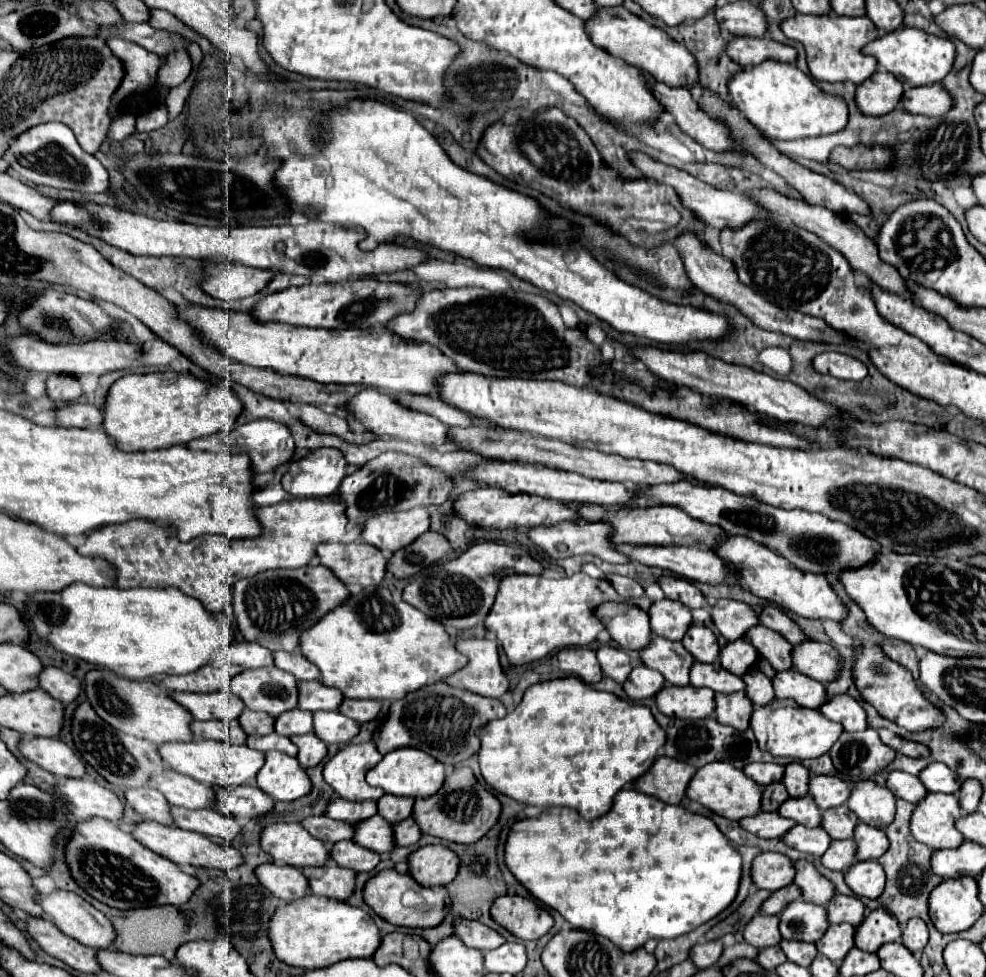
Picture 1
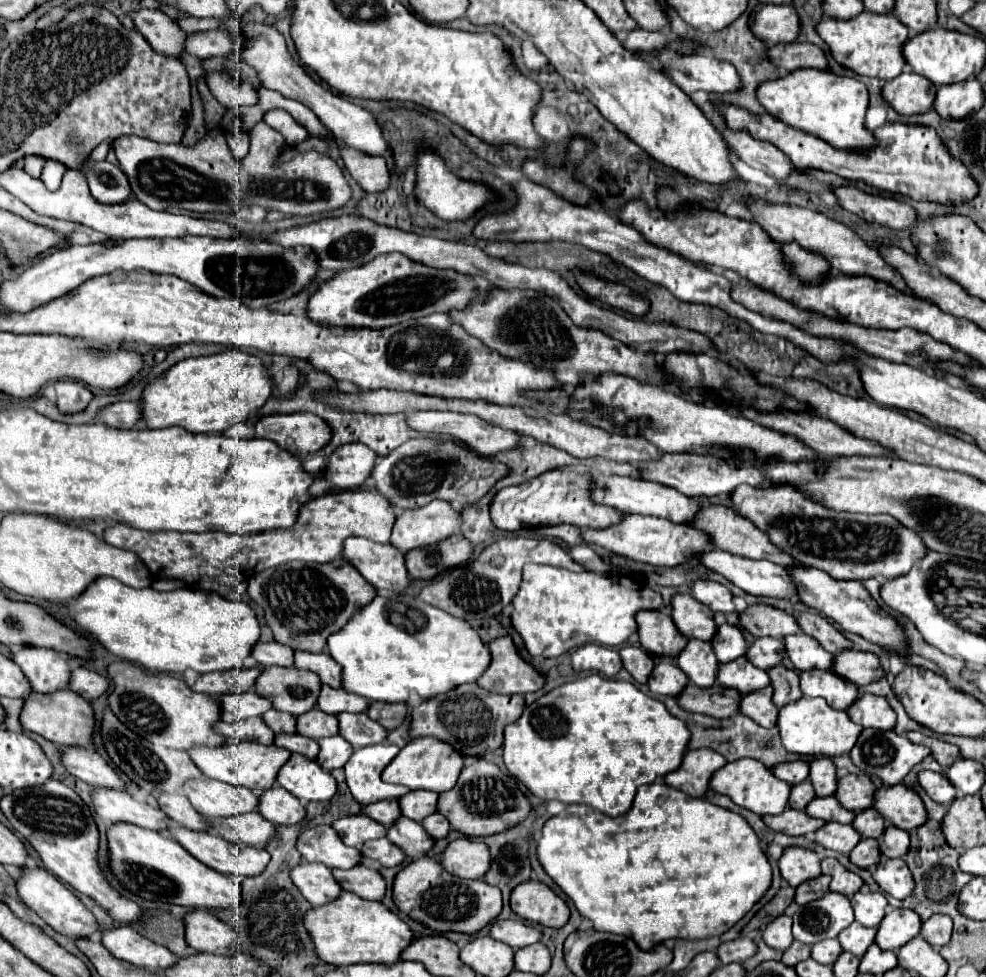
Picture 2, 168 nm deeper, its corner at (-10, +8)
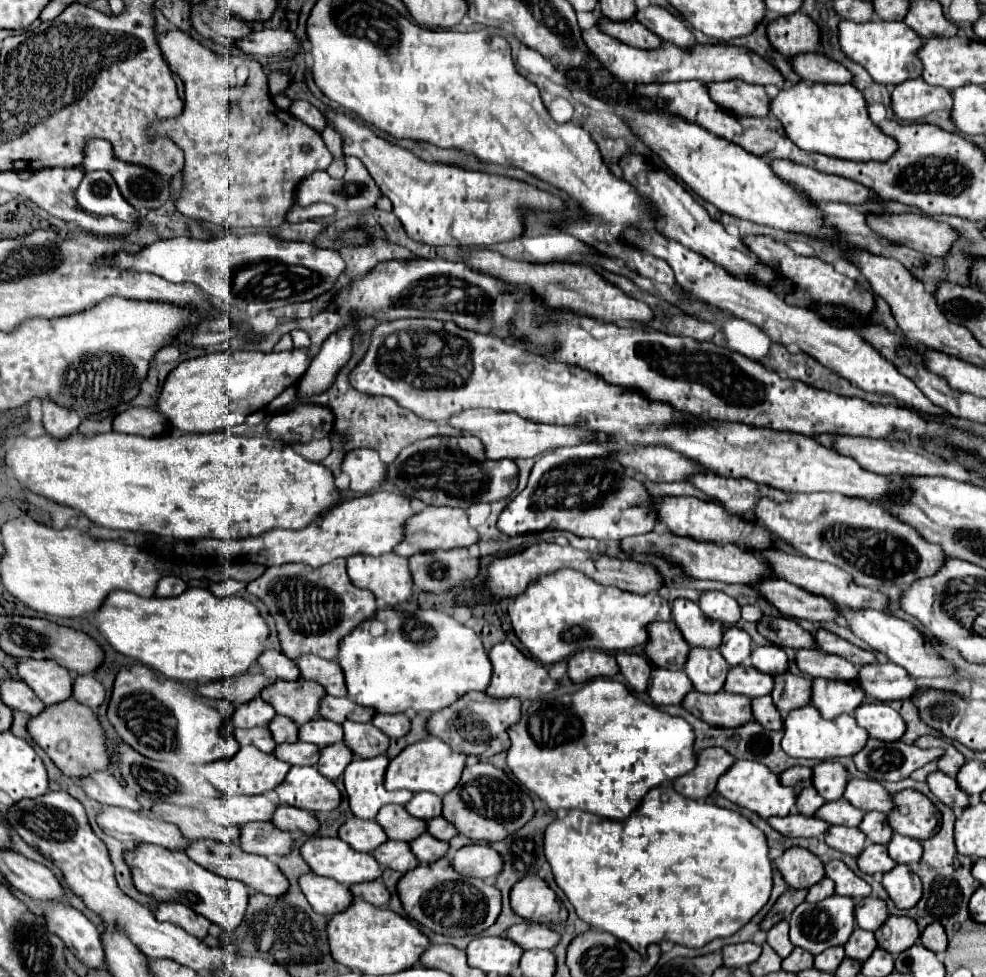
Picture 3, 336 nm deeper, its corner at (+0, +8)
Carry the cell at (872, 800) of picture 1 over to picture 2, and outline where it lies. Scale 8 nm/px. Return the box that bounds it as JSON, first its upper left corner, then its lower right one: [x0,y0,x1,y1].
[874,784,928,832]

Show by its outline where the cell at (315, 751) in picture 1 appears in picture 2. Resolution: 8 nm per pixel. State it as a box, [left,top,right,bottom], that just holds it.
[316,736,354,772]

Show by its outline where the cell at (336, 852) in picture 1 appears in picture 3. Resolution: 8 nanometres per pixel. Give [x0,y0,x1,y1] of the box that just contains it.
[370,840,418,872]

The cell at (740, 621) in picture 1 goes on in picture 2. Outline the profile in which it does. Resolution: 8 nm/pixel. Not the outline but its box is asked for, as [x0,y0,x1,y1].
[740,604,800,638]

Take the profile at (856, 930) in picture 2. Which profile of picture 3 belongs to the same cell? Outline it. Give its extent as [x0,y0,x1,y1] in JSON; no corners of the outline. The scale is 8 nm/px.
[844,928,876,960]

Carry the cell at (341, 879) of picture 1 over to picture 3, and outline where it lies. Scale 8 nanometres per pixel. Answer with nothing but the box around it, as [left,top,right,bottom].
[350,882,390,906]

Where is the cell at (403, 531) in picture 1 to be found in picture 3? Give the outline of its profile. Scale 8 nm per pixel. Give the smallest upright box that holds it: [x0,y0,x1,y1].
[396,506,478,558]

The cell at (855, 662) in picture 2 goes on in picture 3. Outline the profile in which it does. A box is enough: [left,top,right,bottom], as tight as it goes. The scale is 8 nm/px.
[858,664,916,700]

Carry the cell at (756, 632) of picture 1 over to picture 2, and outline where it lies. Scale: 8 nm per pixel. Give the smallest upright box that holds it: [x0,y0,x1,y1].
[786,634,834,670]

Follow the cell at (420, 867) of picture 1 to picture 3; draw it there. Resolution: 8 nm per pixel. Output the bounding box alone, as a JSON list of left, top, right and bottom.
[452,844,502,880]

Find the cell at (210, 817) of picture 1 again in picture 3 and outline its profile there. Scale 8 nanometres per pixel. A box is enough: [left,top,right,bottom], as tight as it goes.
[238,822,292,858]

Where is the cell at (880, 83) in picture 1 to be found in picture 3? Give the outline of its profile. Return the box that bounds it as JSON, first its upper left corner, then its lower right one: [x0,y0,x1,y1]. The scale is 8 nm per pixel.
[892,78,950,122]

